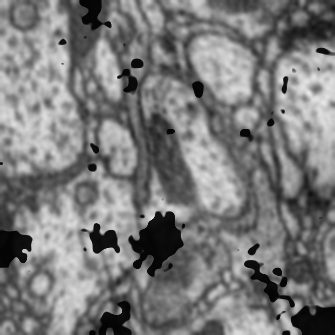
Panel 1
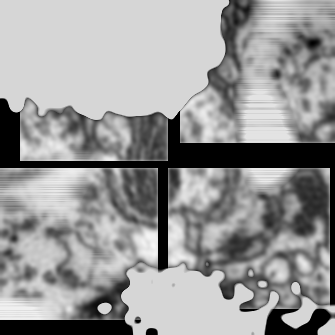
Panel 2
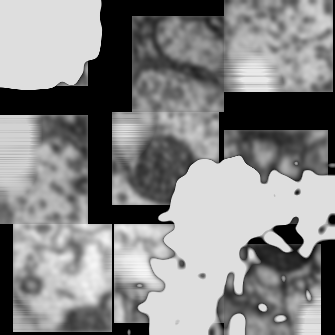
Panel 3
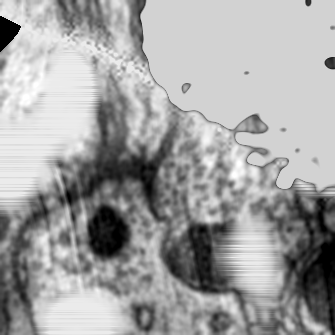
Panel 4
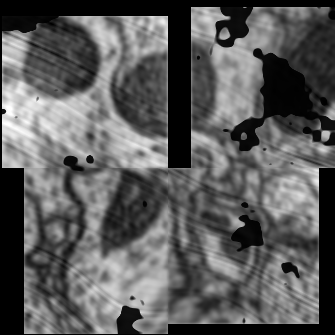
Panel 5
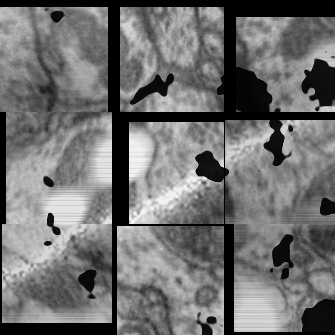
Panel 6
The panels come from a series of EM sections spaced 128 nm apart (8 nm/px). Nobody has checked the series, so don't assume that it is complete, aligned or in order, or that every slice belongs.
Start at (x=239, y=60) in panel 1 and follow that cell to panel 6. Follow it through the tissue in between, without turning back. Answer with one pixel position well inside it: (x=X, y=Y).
(x=177, y=33)

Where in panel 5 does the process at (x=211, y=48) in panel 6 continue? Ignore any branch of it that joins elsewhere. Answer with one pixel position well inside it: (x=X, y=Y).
(x=54, y=233)

